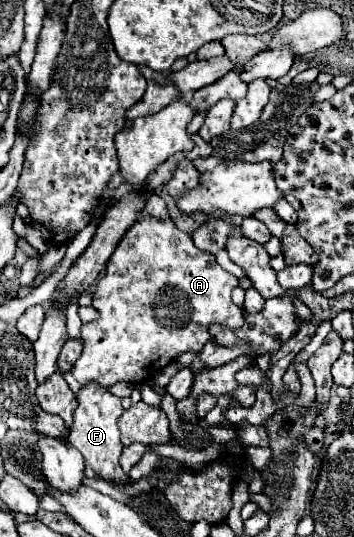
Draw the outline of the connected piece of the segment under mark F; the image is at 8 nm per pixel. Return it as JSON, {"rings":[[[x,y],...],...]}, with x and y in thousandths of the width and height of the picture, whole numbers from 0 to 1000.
{"rings":[[[257,711],[229,723],[229,730],[218,734],[218,749],[223,749],[223,760],[206,771],[212,786],[201,793],[201,808],[184,816],[184,827],[201,834],[218,834],[234,845],[240,864],[257,868],[280,890],[302,898],[325,898],[325,901],[364,901],[370,890],[336,868],[336,849],[347,838],[336,790],[331,790],[336,771],[347,767],[342,745],[308,734],[308,726]]]}

